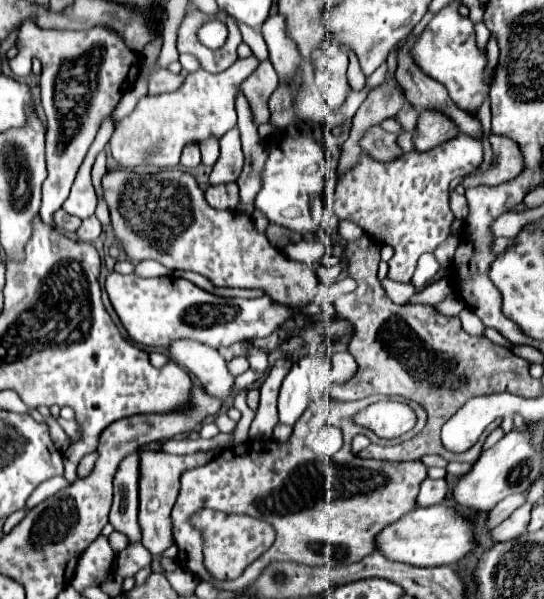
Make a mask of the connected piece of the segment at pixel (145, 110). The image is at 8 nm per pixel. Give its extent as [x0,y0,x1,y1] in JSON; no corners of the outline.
[110,55,260,169]

